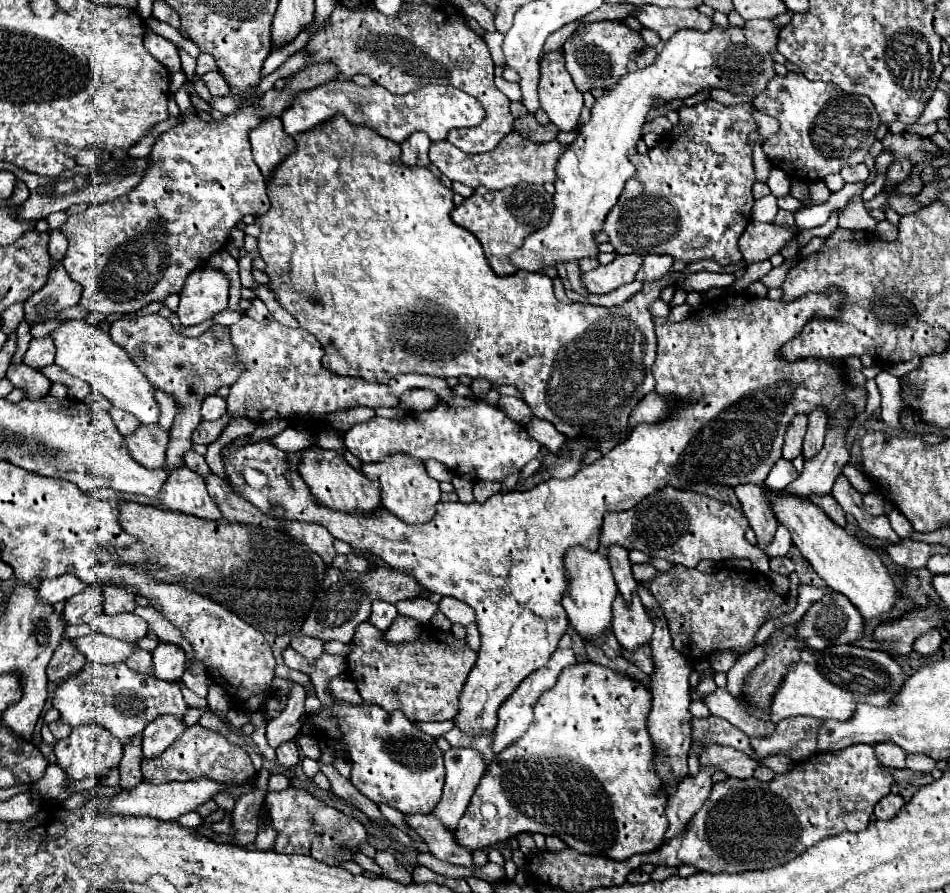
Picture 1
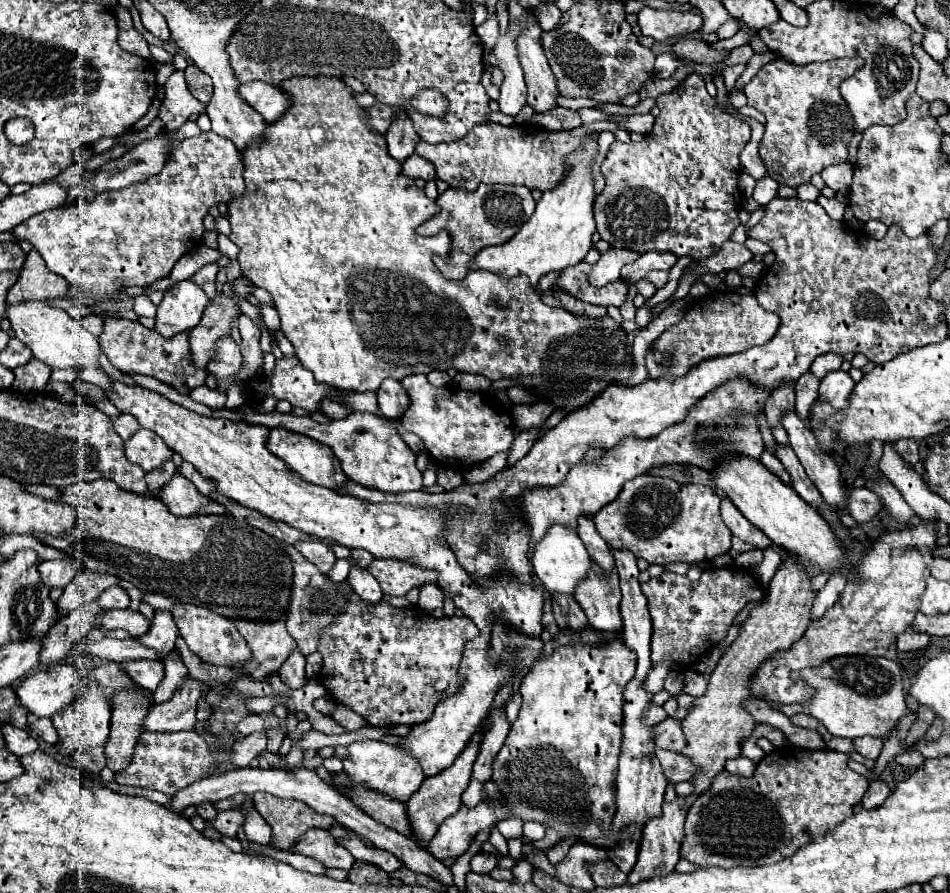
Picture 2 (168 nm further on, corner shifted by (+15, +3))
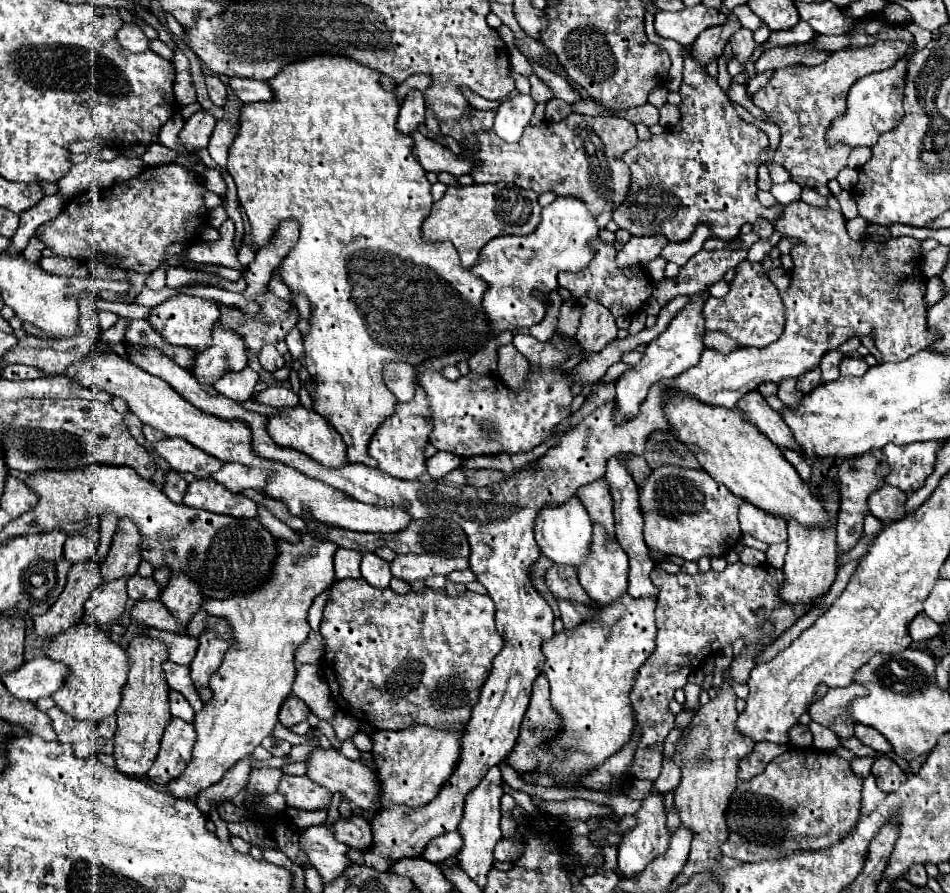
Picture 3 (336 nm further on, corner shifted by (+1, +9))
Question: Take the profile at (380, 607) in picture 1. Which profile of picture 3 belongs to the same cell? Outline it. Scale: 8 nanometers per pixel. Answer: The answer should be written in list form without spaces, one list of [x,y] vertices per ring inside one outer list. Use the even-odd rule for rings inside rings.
[[[373,552],[363,554],[361,558],[361,576],[375,588],[389,588],[391,582],[391,572],[389,572],[389,562],[381,560]]]

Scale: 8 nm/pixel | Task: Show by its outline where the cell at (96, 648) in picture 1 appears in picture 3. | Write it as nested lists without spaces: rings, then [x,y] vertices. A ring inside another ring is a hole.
[[[147,628],[145,630],[147,638],[159,640],[163,644],[167,644],[167,654],[169,660],[175,664],[191,664],[195,652],[197,652],[197,640],[187,636],[187,634],[175,634],[175,632],[163,632],[163,630],[155,630],[155,628]]]

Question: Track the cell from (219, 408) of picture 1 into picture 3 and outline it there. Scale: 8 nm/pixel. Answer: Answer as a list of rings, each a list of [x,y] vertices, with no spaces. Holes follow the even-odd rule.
[[[247,366],[241,372],[227,372],[225,376],[217,378],[213,382],[213,388],[219,394],[223,394],[235,402],[243,402],[243,400],[251,398],[257,380],[259,380],[259,374]]]

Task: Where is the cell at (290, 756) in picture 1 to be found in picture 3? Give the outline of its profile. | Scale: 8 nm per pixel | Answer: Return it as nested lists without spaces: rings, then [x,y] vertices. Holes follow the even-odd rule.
[[[289,694],[289,698],[283,702],[283,706],[279,710],[279,722],[285,728],[291,728],[291,726],[307,720],[307,714],[309,714],[309,708],[297,696]]]

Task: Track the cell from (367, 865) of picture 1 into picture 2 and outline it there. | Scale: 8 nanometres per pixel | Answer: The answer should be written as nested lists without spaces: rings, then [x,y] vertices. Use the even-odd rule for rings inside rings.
[[[307,830],[301,834],[297,846],[293,846],[291,852],[315,858],[325,868],[349,870],[355,862],[355,858],[343,846],[339,846],[327,830]]]

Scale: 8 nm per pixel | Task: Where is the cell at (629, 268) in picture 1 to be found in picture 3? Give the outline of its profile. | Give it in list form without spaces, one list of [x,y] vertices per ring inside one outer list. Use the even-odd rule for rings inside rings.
[[[643,236],[643,238],[631,238],[619,252],[615,258],[615,264],[619,268],[627,268],[627,266],[637,266],[637,264],[647,264],[651,260],[655,260],[659,256],[659,252],[663,250],[663,246],[667,244],[667,240],[663,236]]]

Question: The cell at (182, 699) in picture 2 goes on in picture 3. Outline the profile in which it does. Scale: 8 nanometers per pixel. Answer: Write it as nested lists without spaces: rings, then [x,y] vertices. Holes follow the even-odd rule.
[[[203,632],[203,636],[199,636],[197,656],[189,666],[191,680],[195,686],[209,684],[209,678],[217,672],[227,650],[229,650],[229,644],[223,642],[215,632]]]

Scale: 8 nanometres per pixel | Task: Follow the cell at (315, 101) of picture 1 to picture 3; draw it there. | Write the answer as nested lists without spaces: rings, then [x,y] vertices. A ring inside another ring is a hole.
[[[231,78],[231,88],[239,96],[239,100],[243,100],[245,104],[249,104],[249,102],[271,102],[273,100],[273,90],[263,80]]]

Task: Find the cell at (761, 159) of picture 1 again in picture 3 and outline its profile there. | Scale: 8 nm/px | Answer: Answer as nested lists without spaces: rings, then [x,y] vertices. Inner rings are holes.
[[[739,28],[733,36],[731,36],[731,46],[733,46],[733,54],[737,60],[741,60],[745,64],[745,70],[748,74],[748,79],[744,84],[747,87],[750,79],[754,78],[757,73],[755,72],[754,63],[751,61],[751,52],[755,48],[755,40],[753,40],[753,32],[747,28]]]

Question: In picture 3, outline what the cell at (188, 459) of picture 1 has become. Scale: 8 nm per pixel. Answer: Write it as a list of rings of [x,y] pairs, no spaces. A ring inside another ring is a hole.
[[[223,464],[211,478],[231,492],[259,488],[259,484],[263,484],[263,472],[251,472],[251,468],[243,468],[241,464]]]

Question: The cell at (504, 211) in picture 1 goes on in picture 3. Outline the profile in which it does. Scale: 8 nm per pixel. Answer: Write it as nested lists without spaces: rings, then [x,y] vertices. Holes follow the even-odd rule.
[[[503,182],[497,184],[471,184],[463,188],[449,186],[445,196],[433,204],[431,214],[425,218],[421,226],[421,234],[425,240],[433,242],[451,242],[461,258],[463,268],[471,268],[477,262],[481,248],[505,234],[527,236],[535,230],[541,220],[541,206],[537,202],[537,194],[525,188],[509,188]]]

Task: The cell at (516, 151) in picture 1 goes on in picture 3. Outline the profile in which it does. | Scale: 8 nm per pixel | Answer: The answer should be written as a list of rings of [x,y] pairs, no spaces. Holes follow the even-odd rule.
[[[573,114],[561,122],[543,120],[527,126],[519,142],[505,142],[493,130],[469,134],[461,142],[461,156],[473,164],[471,178],[477,184],[485,182],[513,182],[531,188],[537,194],[553,192],[557,196],[579,196],[587,200],[591,212],[613,212],[627,194],[631,172],[621,156],[627,148],[635,146],[635,124],[619,116],[583,116]]]

